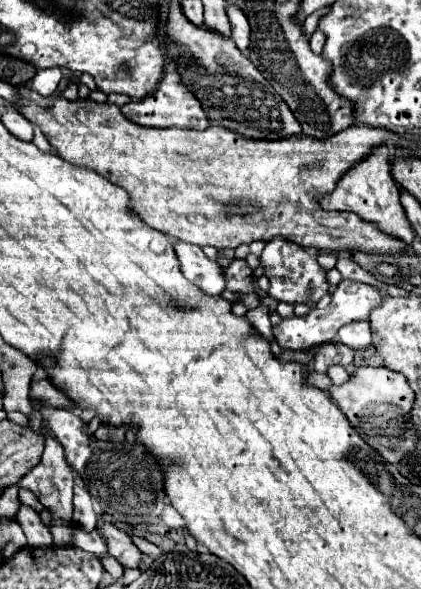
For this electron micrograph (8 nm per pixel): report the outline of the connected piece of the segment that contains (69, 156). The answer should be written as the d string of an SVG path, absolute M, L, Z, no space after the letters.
M18 87L16 109L34 125L42 129L48 143L56 153L72 163L96 171L110 183L122 187L130 197L130 211L136 213L148 227L158 229L174 239L192 245L210 245L214 249L236 249L238 245L250 245L252 241L270 241L272 237L288 237L304 249L326 249L326 251L364 251L364 253L402 253L404 245L394 237L378 233L376 225L368 225L354 217L354 213L334 213L320 209L318 199L324 193L332 193L340 173L354 165L368 153L368 149L380 145L382 137L390 137L394 143L398 135L382 129L370 129L356 125L344 129L324 141L312 137L290 137L284 141L256 141L240 137L220 125L210 125L204 131L194 129L148 129L128 121L118 105L96 103L92 99L68 101L62 95L42 97L34 89Z

